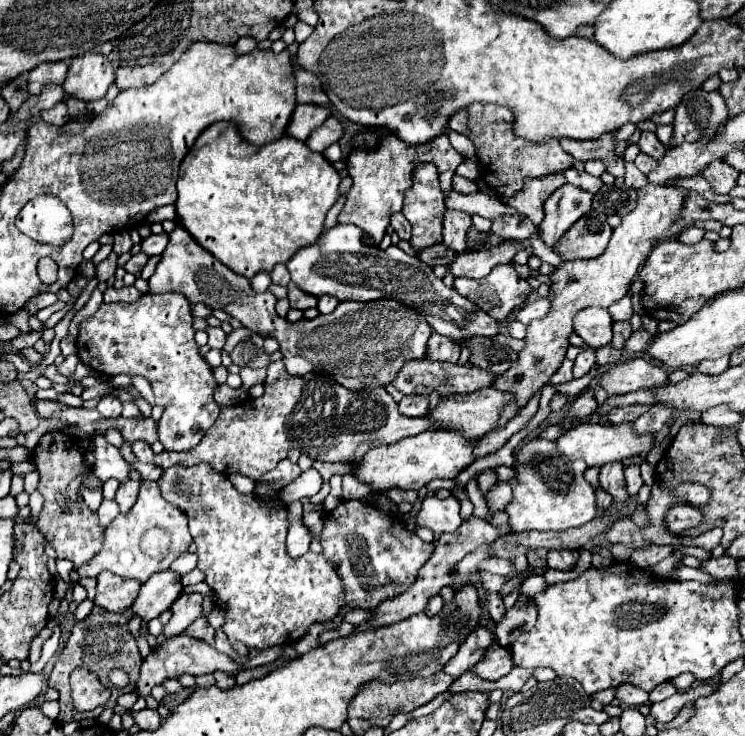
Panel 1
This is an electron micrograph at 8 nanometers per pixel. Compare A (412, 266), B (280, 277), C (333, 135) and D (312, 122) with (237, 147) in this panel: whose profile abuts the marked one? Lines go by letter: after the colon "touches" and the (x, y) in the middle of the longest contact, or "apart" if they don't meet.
A: touches (304, 246)
B: touches (275, 265)
C: touches (311, 150)
D: touches (295, 138)

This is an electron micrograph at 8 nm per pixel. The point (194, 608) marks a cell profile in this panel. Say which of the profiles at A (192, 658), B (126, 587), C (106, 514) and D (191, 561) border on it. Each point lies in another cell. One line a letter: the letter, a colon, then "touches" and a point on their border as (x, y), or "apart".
A: touches (174, 636)
B: apart
C: apart
D: apart

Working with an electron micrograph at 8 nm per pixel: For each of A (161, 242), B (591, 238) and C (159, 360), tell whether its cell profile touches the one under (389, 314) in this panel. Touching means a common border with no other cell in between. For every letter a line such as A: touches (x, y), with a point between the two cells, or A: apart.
A: touches (166, 245)
B: apart
C: touches (173, 292)

